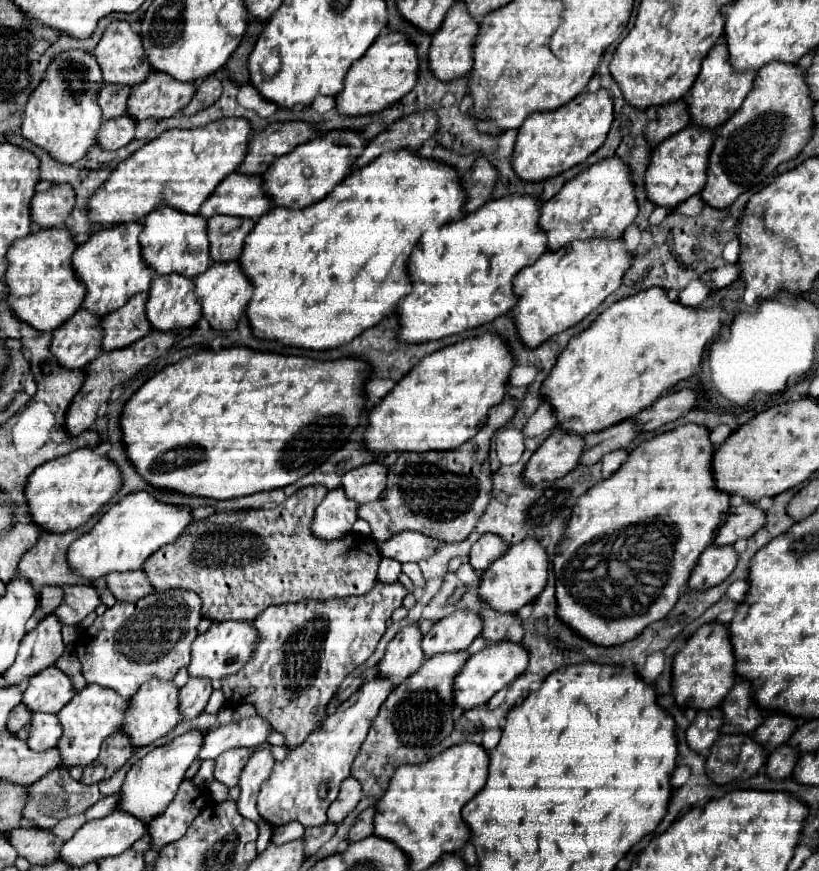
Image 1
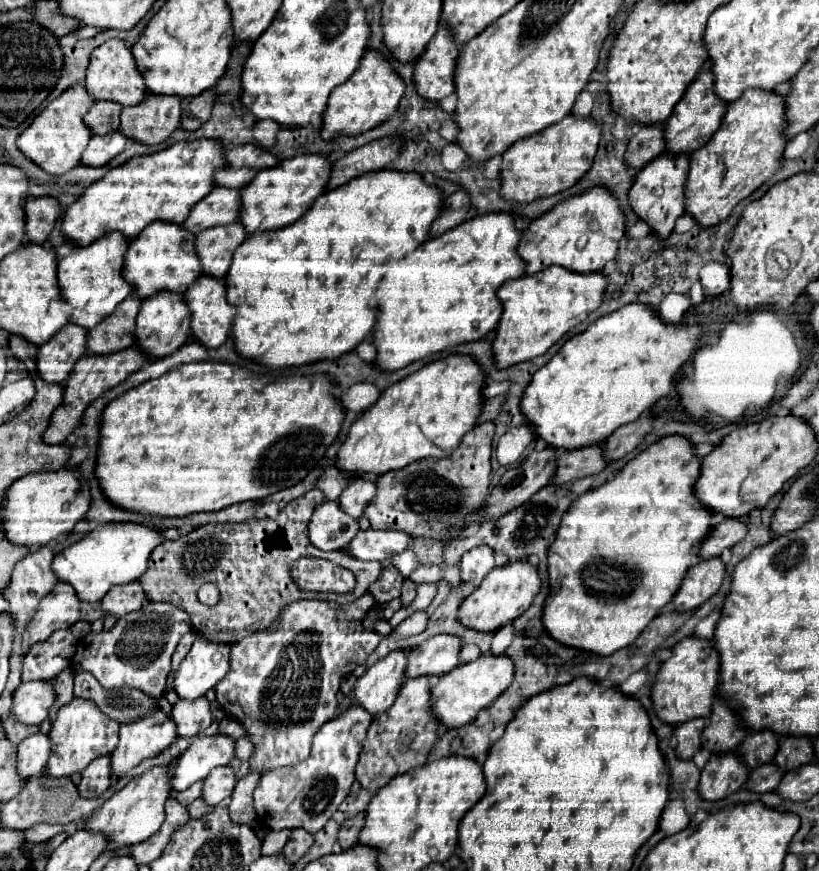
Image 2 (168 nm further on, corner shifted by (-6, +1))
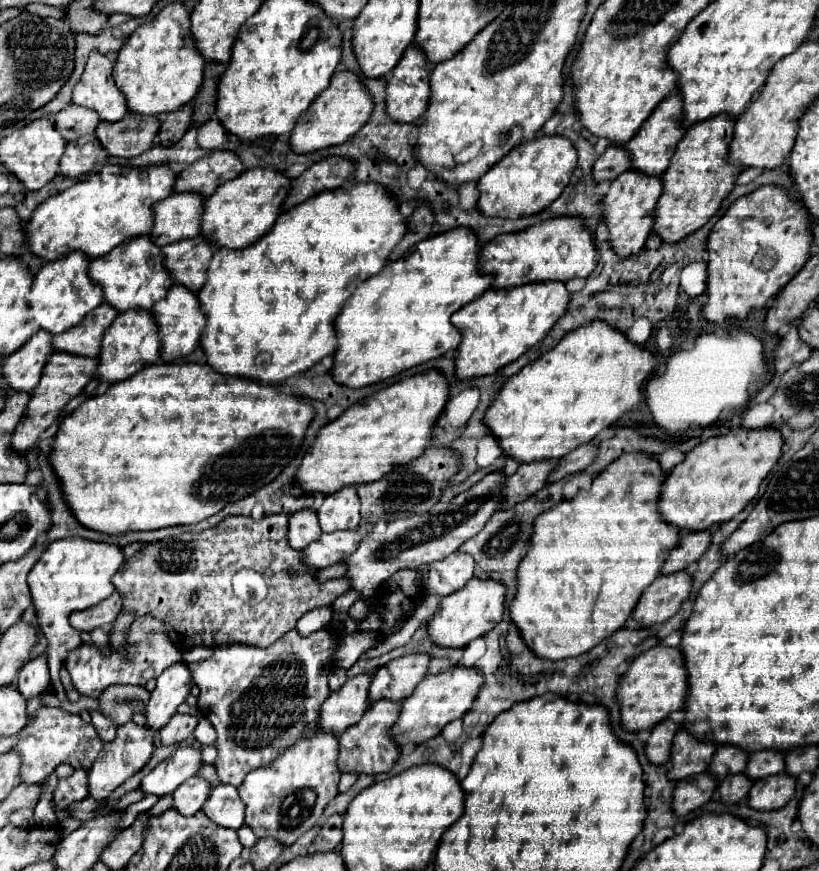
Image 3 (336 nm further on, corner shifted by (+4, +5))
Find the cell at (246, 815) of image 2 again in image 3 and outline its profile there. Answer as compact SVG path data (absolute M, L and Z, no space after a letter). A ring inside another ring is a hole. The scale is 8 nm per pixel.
M218 785L212 789L210 797L202 805L202 813L214 821L218 827L228 829L240 829L244 823L244 807L238 799L236 787L230 785Z

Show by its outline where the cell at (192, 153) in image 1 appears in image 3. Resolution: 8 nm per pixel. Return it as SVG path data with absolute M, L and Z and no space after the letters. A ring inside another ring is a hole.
M104 165L98 173L54 197L48 197L32 211L24 229L26 245L32 255L44 261L56 261L72 251L80 251L88 259L102 257L116 245L150 233L154 219L150 207L174 193L174 179L176 175L168 165L142 171Z

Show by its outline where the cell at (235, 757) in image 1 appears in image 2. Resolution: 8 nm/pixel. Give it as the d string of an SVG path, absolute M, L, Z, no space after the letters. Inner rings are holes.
M230 765L224 767L216 767L214 771L208 773L208 777L204 779L204 791L202 797L208 805L218 805L222 801L226 801L236 785L236 775L234 769Z

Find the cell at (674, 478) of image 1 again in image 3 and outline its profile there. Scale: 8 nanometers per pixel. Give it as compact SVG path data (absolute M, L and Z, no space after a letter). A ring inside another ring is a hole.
M624 453L622 457L618 457L616 461L612 461L594 481L590 489L580 489L578 495L570 501L562 501L556 507L552 507L550 511L538 515L538 519L534 521L534 531L530 537L530 549L524 555L524 559L518 565L518 585L516 585L516 597L510 603L510 619L512 623L518 627L522 641L526 643L526 647L538 655L540 659L550 659L550 661L558 661L558 659L568 659L568 657L578 657L586 651L590 651L594 645L598 645L600 641L604 641L606 637L610 637L614 631L622 629L624 623L628 621L628 617L632 615L642 591L660 575L660 567L666 559L666 555L676 547L676 541L680 537L680 531L676 527L670 527L668 523L664 523L658 515L658 489L664 481L664 473L662 467L656 459L644 455L644 453Z

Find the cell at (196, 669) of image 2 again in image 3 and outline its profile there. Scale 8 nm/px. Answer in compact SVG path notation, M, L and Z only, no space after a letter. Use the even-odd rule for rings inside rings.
M176 663L168 667L158 679L156 679L156 689L150 693L150 701L146 705L144 717L146 717L146 729L158 731L170 721L172 715L176 715L176 709L180 703L186 701L190 695L190 671L186 671L184 663Z

